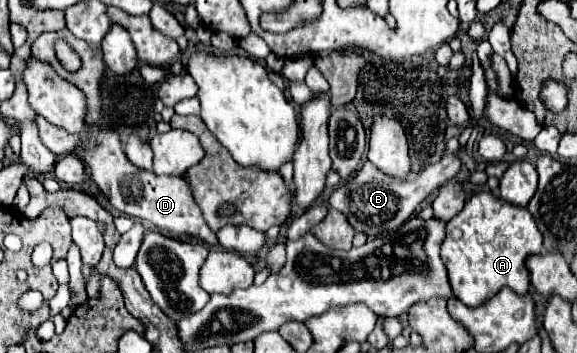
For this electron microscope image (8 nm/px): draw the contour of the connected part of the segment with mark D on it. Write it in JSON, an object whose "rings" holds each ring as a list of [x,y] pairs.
{"rings":[[[62,30],[62,32],[46,32],[40,34],[34,42],[32,42],[32,58],[54,66],[60,66],[54,54],[54,40],[56,38],[66,38],[74,50],[80,54],[82,58],[82,68],[78,72],[74,72],[72,76],[68,76],[68,72],[62,68],[62,78],[72,80],[72,84],[76,88],[80,88],[86,94],[86,116],[84,116],[84,124],[86,124],[86,138],[82,138],[80,134],[70,134],[64,128],[58,128],[54,124],[50,124],[48,120],[44,120],[42,116],[36,116],[36,126],[40,132],[40,140],[42,144],[56,156],[60,154],[76,154],[78,158],[82,158],[86,162],[86,166],[92,172],[94,182],[100,186],[100,192],[108,198],[108,202],[112,204],[114,210],[132,216],[132,218],[140,218],[140,220],[148,220],[154,226],[158,226],[162,232],[168,232],[174,238],[200,238],[202,242],[210,244],[210,246],[218,246],[216,234],[208,228],[208,224],[204,222],[202,210],[198,208],[198,204],[194,202],[192,196],[192,188],[188,186],[186,180],[182,178],[172,178],[172,176],[156,176],[150,170],[142,170],[136,168],[124,154],[122,144],[120,144],[120,134],[112,132],[104,126],[104,114],[102,114],[102,94],[100,94],[100,84],[104,76],[105,64],[103,62],[101,50],[96,50],[86,46],[82,40],[78,40],[76,36],[72,36],[72,32]]]}

